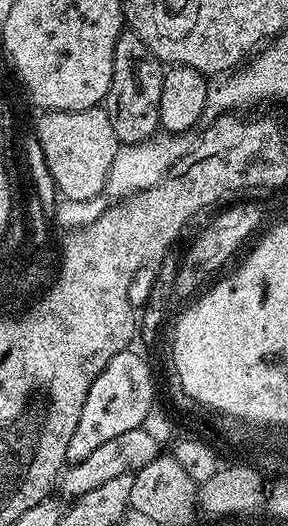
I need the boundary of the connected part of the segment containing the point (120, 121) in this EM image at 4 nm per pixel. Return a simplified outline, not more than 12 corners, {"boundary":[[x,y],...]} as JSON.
{"boundary":[[133,29],[114,47],[106,108],[121,145],[160,129],[165,66]]}

